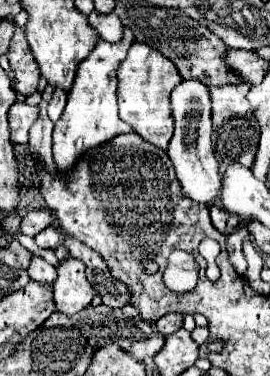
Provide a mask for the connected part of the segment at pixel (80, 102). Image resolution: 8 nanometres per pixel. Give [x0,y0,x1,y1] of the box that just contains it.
[52,28,132,176]

